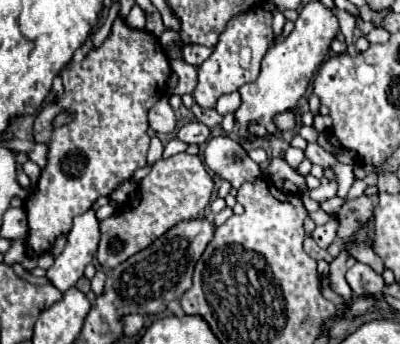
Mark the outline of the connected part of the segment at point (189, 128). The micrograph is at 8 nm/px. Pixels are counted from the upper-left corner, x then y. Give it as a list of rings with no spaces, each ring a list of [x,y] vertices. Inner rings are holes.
[[[195,121],[195,123],[185,123],[179,131],[177,131],[177,139],[183,143],[195,143],[195,145],[203,145],[209,139],[209,127]]]

